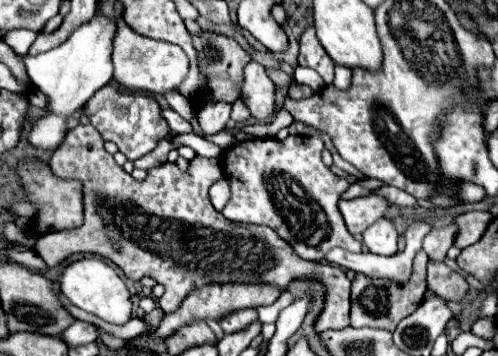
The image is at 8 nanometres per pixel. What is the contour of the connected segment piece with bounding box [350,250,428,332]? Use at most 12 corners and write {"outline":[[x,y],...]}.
{"outline":[[420,250],[404,284],[356,274],[352,326],[394,332],[424,300]]}

